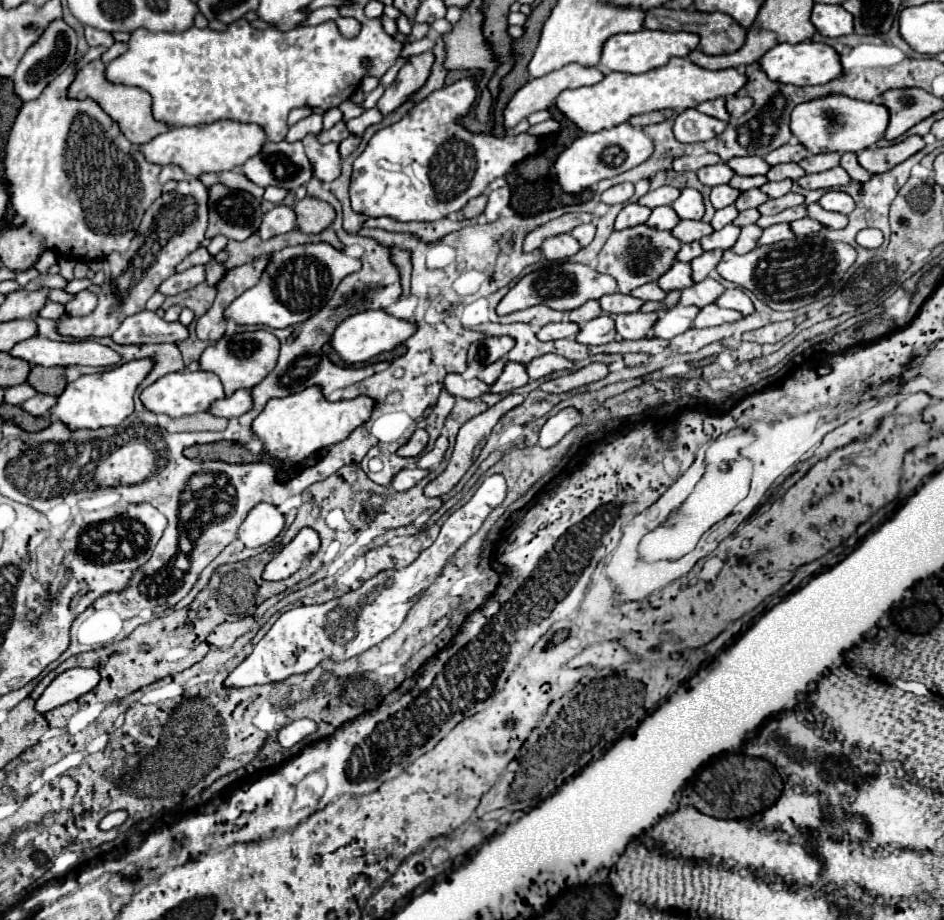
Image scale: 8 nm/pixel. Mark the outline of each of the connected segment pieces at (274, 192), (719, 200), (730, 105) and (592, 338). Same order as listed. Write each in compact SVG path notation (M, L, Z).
M267 187L265 193L263 193L263 199L271 201L271 203L281 203L285 195L287 195L287 191L281 189L281 187Z
M717 185L711 189L711 205L715 209L723 209L727 205L733 205L737 197L739 197L739 191L729 185Z
M733 95L727 97L727 111L731 117L739 117L745 111L749 111L753 107L753 99L751 97L741 97L741 95Z
M601 315L595 317L591 321L587 321L581 329L579 335L575 337L577 343L583 345L605 345L615 341L615 323L609 315Z

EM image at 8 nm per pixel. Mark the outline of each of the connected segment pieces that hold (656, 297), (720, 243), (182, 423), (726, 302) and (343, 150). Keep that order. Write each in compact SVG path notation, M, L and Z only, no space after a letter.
M645 283L643 287L637 287L635 291L631 291L629 295L635 295L641 301L663 301L665 299L665 291L657 283Z
M727 225L727 227L723 227L723 229L719 229L719 231L713 231L711 235L707 235L707 237L703 237L699 243L701 243L701 247L703 247L703 251L711 251L711 249L731 249L733 245L735 245L735 241L737 241L737 237L739 237L739 227L735 227L735 225Z
M209 411L195 413L195 415L185 415L179 419L171 419L167 423L169 433L179 433L179 431L223 431L227 427L227 419L215 417Z
M725 289L723 295L715 301L715 305L727 307L727 309L735 309L741 315L751 315L755 311L751 299L743 293L743 289Z
M353 135L347 137L345 141L341 141L341 143L339 143L339 155L341 155L341 159L345 159L349 153L353 153L353 151L357 149L359 141L361 141L361 139L359 139L359 137L353 137Z

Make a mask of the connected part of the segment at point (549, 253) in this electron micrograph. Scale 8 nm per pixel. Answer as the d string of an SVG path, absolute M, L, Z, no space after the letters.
M561 233L555 237L549 237L543 241L541 245L541 253L549 259L549 261L561 261L561 259L569 259L571 255L575 255L581 249L579 241L575 237L571 237L571 233Z

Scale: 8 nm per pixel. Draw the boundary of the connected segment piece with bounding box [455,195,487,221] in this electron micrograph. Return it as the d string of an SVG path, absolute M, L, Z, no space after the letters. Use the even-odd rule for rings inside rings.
M479 195L479 197L475 197L475 199L471 199L455 217L461 221L461 219L471 219L471 217L479 217L481 213L483 213L483 209L485 209L485 205L487 205L487 197L485 195Z

